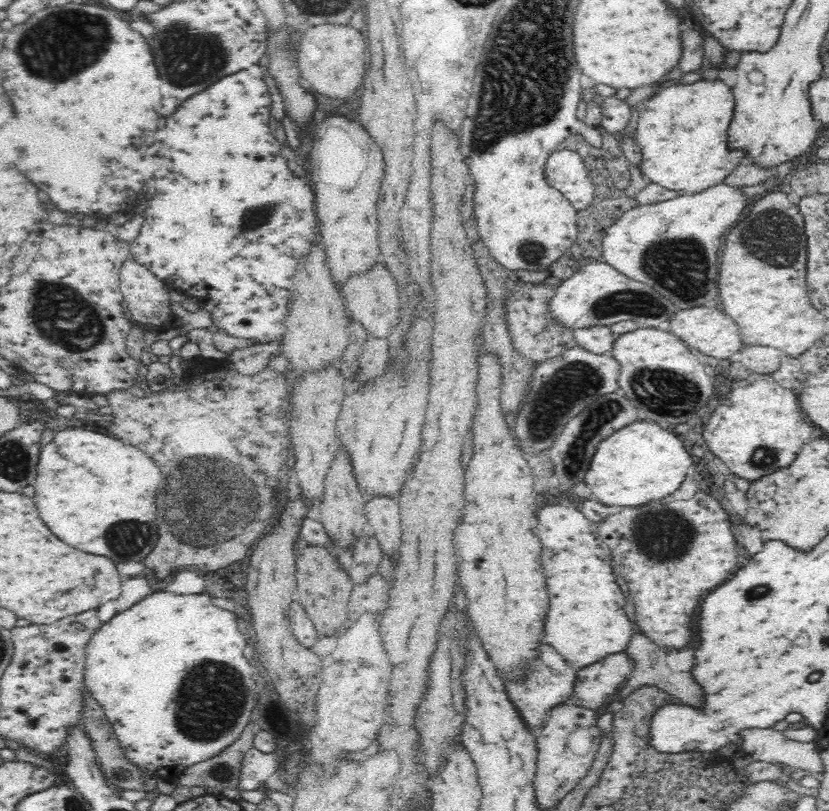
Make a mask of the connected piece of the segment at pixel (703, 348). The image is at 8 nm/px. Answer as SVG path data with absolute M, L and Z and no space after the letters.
M700 306L700 308L677 309L667 321L670 324L670 332L674 336L677 336L686 345L692 346L702 354L716 358L718 361L735 357L740 348L744 346L742 337L738 334L738 328L734 326L735 322L730 320L730 316L726 313L716 308Z

